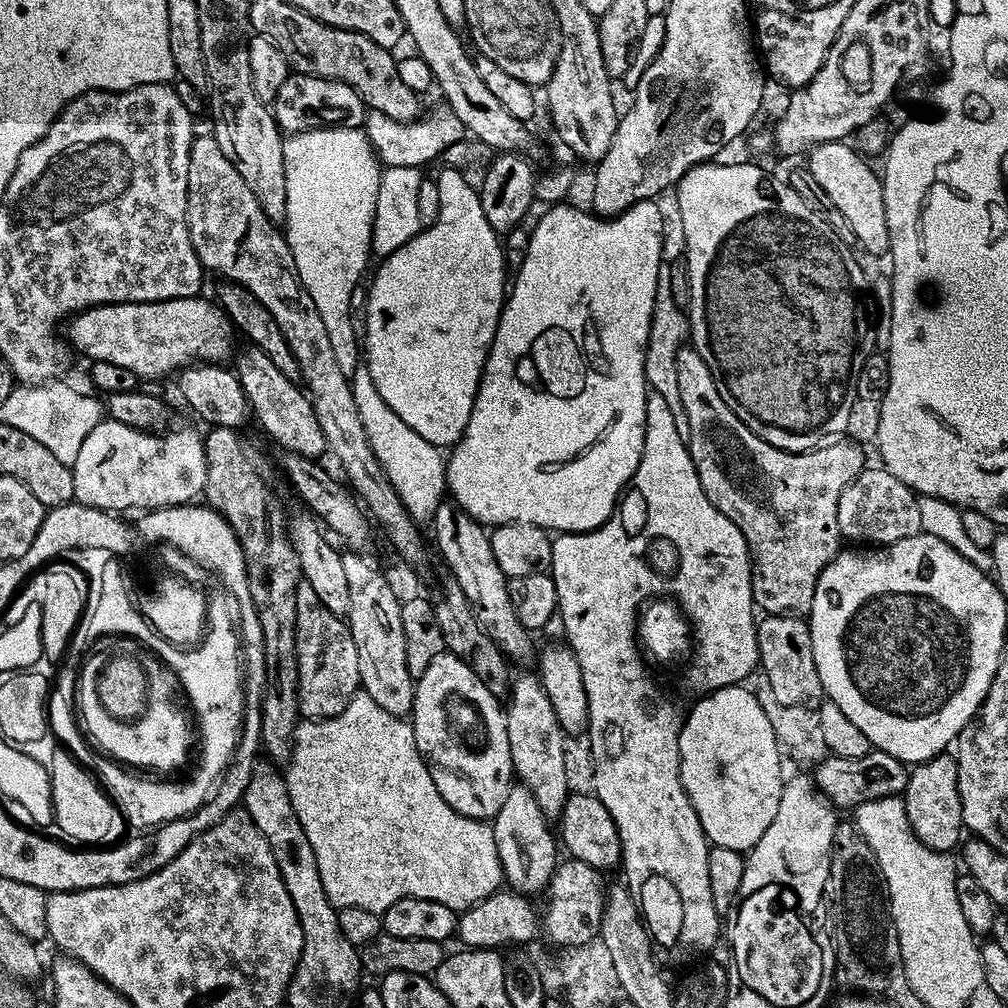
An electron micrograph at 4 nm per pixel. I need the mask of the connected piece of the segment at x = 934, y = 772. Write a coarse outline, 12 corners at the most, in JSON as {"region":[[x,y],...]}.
{"region":[[941,754],[911,769],[902,794],[917,836],[942,852],[964,828],[960,769]]}

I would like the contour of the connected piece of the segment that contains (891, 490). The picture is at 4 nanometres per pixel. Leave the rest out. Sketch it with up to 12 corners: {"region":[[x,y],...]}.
{"region":[[866,466],[838,498],[838,530],[864,546],[922,531],[920,496]]}

